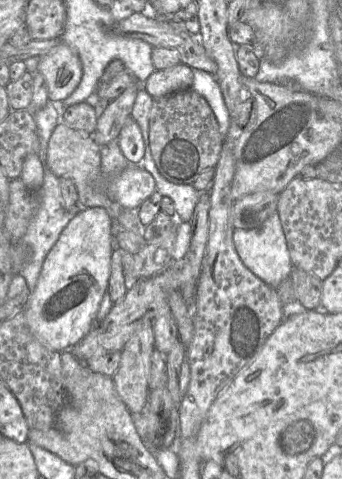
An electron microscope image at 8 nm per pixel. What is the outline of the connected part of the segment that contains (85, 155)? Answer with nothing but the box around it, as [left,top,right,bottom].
[45,121,146,245]

